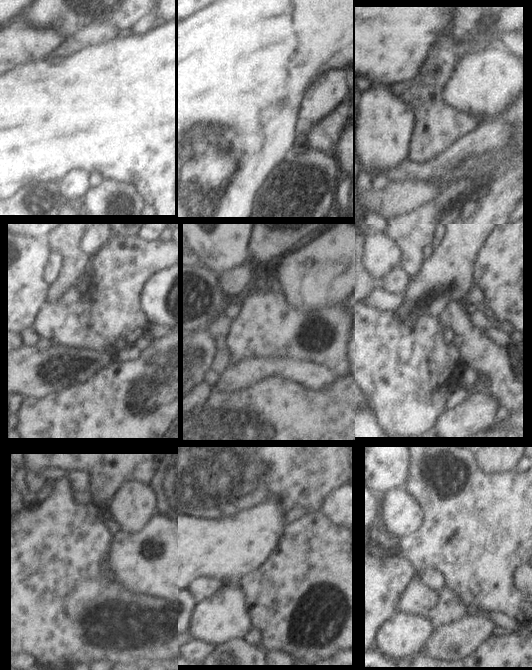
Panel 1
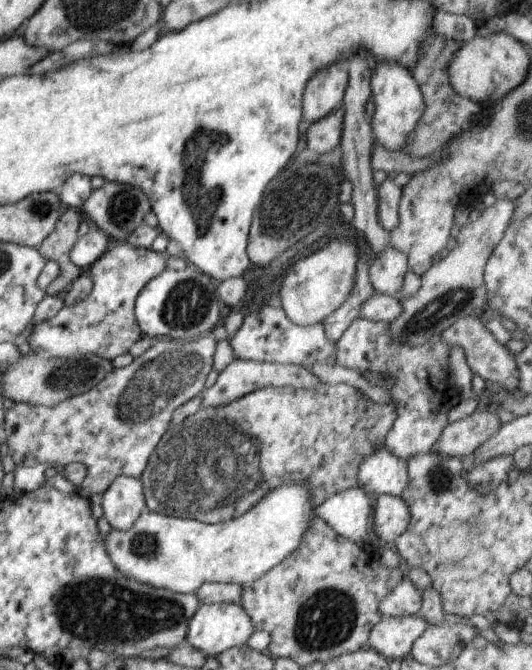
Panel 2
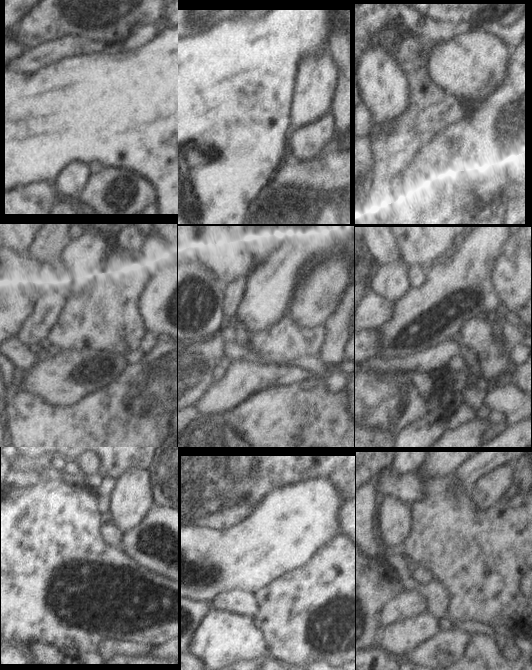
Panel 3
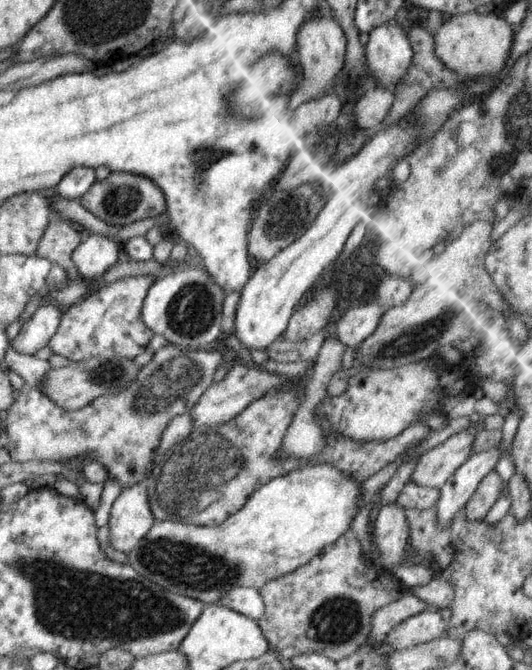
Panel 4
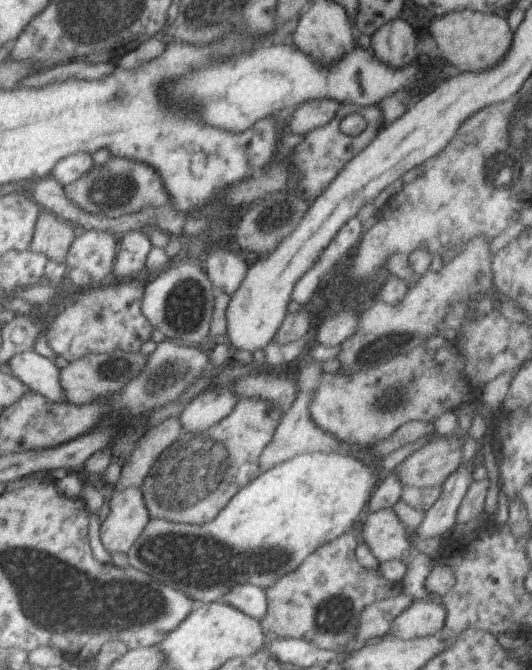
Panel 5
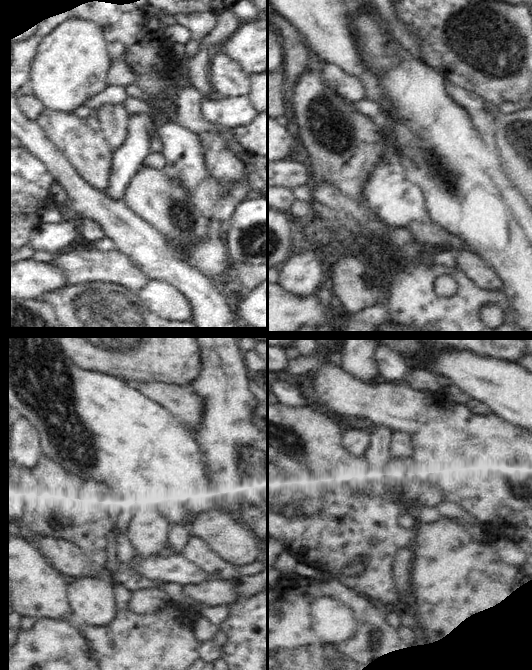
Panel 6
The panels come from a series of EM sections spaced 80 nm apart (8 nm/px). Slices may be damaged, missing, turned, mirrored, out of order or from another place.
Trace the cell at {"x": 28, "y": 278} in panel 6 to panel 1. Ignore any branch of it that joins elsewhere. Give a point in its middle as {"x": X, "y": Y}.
{"x": 135, "y": 504}

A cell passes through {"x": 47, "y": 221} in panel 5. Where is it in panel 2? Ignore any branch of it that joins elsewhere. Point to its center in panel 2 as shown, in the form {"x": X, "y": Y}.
{"x": 56, "y": 249}

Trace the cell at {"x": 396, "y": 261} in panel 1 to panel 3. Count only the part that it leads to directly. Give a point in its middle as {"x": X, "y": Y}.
{"x": 392, "y": 281}

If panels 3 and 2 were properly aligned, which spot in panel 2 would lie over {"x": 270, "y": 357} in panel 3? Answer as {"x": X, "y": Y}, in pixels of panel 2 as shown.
{"x": 266, "y": 357}

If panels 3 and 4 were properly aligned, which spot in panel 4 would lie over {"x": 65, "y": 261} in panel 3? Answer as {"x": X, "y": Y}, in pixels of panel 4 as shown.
{"x": 76, "y": 262}

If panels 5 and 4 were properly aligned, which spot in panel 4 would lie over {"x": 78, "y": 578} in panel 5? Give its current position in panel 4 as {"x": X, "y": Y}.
{"x": 83, "y": 583}

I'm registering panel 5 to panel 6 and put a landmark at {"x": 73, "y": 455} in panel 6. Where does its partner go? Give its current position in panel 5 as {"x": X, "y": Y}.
{"x": 288, "y": 563}

